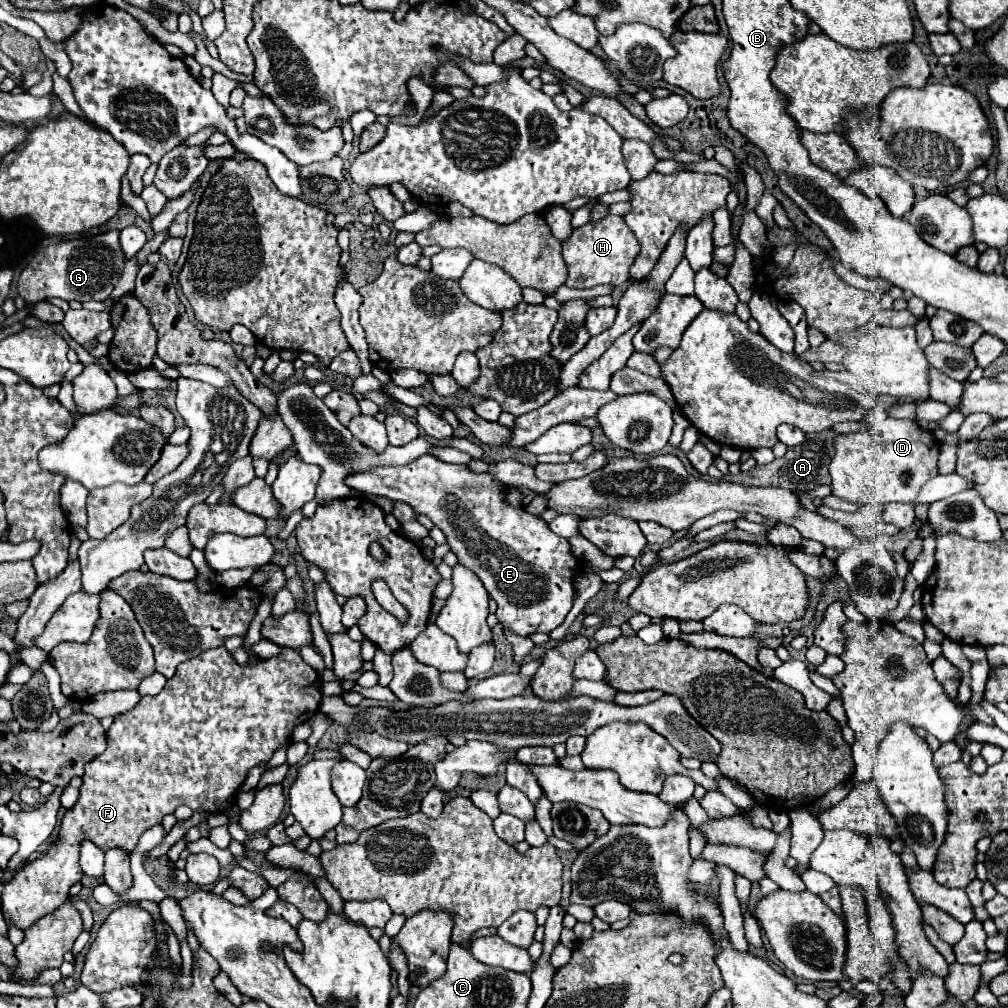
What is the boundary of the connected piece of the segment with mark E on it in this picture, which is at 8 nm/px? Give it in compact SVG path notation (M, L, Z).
M429 455L405 467L385 467L353 473L353 477L349 477L349 487L371 495L383 495L391 501L403 501L411 505L417 515L427 515L445 533L445 539L457 559L483 581L489 597L493 597L497 603L499 623L511 633L521 637L527 637L535 631L551 633L571 611L575 579L585 569L583 561L573 555L569 541L555 535L541 517L527 513L525 507L511 505L507 501L507 485L495 479L491 473L475 473L467 465L451 465Z

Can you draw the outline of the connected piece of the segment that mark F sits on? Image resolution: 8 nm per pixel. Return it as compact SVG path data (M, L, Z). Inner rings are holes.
M225 647L209 649L201 653L201 657L181 663L159 695L141 697L131 711L115 717L111 729L107 731L105 753L95 757L85 767L83 785L79 789L81 797L65 813L57 845L49 853L25 865L17 877L7 881L1 901L5 921L17 925L19 929L27 929L39 917L55 911L69 899L69 887L83 877L79 867L81 839L97 843L103 851L109 847L121 847L131 853L143 831L161 823L163 815L173 813L179 805L187 805L193 811L203 807L211 813L227 809L229 803L233 803L237 787L243 785L247 777L245 773L261 761L269 761L277 747L289 743L293 729L299 723L309 721L317 713L319 703L321 677L301 659L295 649L283 649L281 655L271 659L249 661L247 667L239 667ZM293 689L301 689L301 697Z

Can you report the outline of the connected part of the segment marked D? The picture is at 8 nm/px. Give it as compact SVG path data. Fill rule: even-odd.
M887 419L883 425L873 425L867 431L839 435L835 441L835 455L829 465L831 473L831 493L849 503L867 505L867 503L911 503L919 495L921 487L937 475L937 457L939 445L933 441L933 435L927 429L911 423L909 419Z

